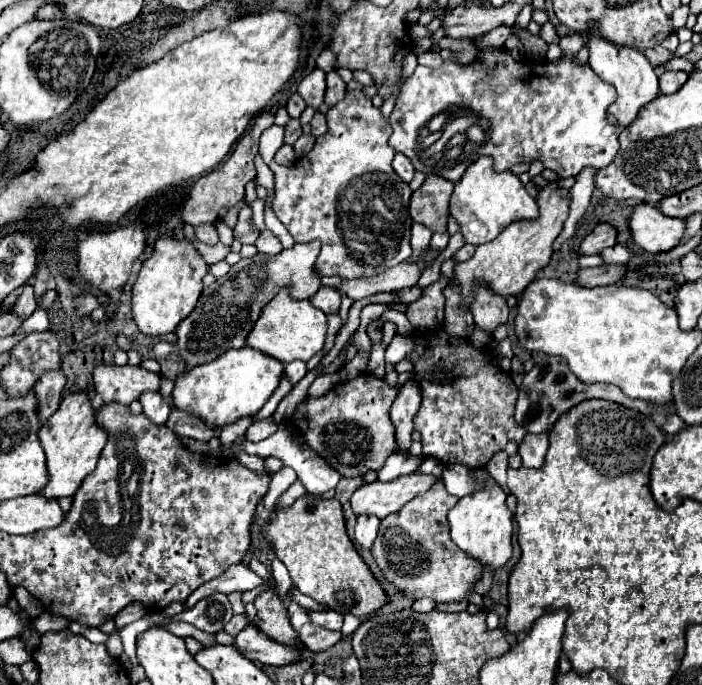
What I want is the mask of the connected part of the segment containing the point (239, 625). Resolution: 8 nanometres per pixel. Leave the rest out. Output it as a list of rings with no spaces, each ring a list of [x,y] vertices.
[[[238,614],[238,616],[234,616],[234,618],[224,626],[224,630],[226,630],[230,636],[236,636],[240,630],[246,628],[246,624],[248,624],[246,614]]]

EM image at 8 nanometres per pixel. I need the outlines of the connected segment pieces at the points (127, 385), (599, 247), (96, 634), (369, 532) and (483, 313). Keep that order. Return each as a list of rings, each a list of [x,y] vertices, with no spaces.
[[[96,366],[94,384],[96,394],[104,402],[120,402],[124,406],[140,398],[142,392],[160,390],[160,374],[134,366]]]
[[[602,222],[602,224],[598,224],[594,228],[592,234],[588,234],[584,238],[584,242],[580,244],[580,252],[582,254],[598,254],[608,246],[614,246],[616,244],[616,234],[618,232],[616,232],[616,228],[612,224]]]
[[[76,622],[70,624],[70,630],[76,632],[76,634],[82,634],[84,638],[88,638],[90,642],[96,642],[96,644],[104,644],[108,640],[108,636],[110,636],[110,634],[104,634],[98,628],[92,628],[92,626],[88,628],[88,626],[82,626],[82,624],[76,624]]]
[[[370,514],[358,516],[358,522],[356,522],[356,542],[362,544],[364,548],[370,548],[374,544],[374,540],[376,540],[378,526],[380,526],[380,518],[370,516]]]
[[[476,288],[476,300],[470,308],[474,322],[480,330],[492,334],[500,324],[508,322],[508,306],[506,300],[498,294],[492,294],[486,288]]]

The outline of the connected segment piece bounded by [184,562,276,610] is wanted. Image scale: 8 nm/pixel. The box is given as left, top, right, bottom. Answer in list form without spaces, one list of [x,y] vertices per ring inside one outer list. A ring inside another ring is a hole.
[[[234,564],[228,572],[224,572],[222,576],[214,578],[212,582],[206,582],[204,586],[200,586],[186,602],[184,602],[184,610],[192,608],[198,600],[202,600],[204,596],[210,596],[214,592],[224,592],[224,594],[232,594],[234,590],[238,592],[246,592],[246,590],[252,590],[256,586],[262,586],[262,584],[270,584],[270,586],[276,586],[276,580],[270,576],[270,578],[262,578],[258,576],[256,572],[252,572],[250,566],[246,564]]]

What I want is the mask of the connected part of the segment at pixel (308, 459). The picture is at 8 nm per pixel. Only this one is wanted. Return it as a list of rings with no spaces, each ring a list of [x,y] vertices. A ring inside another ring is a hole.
[[[278,426],[278,430],[276,430],[270,438],[266,438],[266,440],[262,440],[262,442],[258,442],[258,444],[244,442],[244,450],[246,450],[248,454],[256,454],[256,456],[264,456],[264,458],[266,458],[266,456],[274,456],[274,458],[282,460],[284,466],[292,468],[292,470],[298,474],[298,480],[304,484],[306,494],[310,494],[310,496],[320,496],[320,494],[324,494],[326,490],[336,488],[336,484],[338,484],[338,480],[340,480],[340,474],[338,474],[336,470],[332,470],[330,464],[328,464],[320,454],[316,454],[316,450],[312,450],[312,448],[304,442],[304,436],[302,436],[302,434],[290,432],[290,430],[286,430],[284,426]]]

